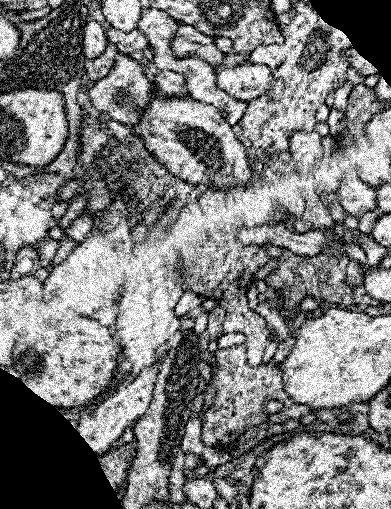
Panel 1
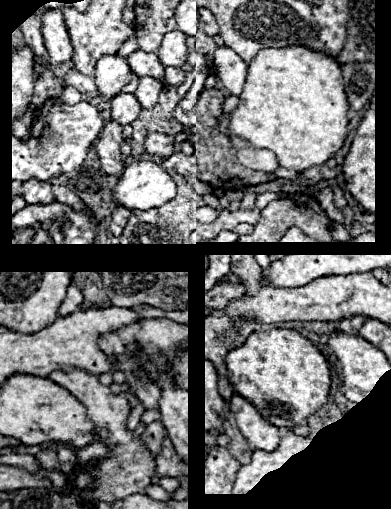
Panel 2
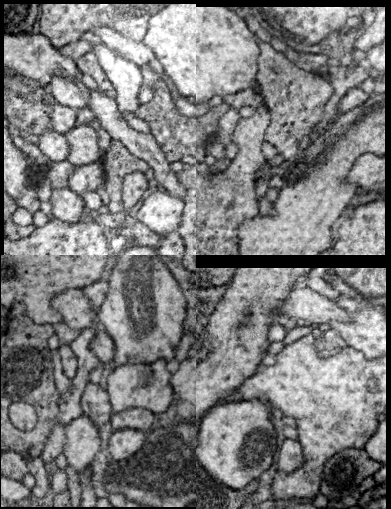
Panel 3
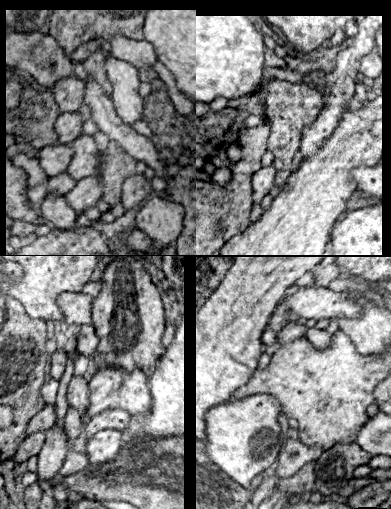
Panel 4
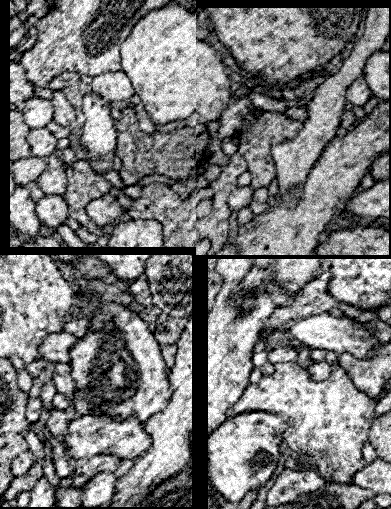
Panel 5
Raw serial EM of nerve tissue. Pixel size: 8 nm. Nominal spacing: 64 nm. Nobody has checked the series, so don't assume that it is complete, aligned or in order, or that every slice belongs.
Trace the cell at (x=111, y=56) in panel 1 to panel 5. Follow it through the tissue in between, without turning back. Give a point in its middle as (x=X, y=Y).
(x=99, y=463)

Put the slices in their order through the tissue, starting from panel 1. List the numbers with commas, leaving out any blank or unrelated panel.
1, 3, 4, 5, 2

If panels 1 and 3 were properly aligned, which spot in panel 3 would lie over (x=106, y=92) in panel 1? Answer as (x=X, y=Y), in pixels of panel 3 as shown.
(x=155, y=393)

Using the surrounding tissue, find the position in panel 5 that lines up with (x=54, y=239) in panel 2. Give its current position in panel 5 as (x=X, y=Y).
(x=121, y=362)

